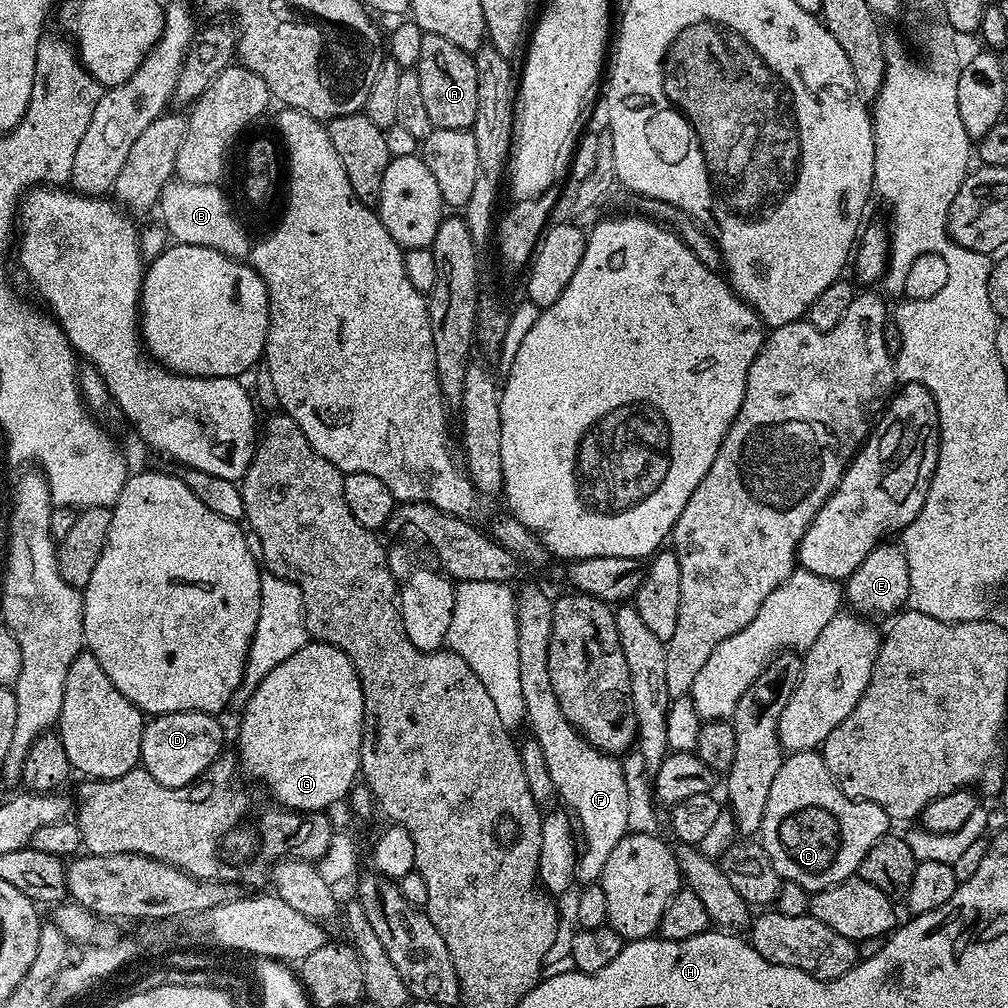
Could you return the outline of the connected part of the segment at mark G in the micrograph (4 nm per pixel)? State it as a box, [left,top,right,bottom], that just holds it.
[238,642,364,812]

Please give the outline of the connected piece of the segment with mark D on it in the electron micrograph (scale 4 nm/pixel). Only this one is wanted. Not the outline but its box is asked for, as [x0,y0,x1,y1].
[140,712,225,788]

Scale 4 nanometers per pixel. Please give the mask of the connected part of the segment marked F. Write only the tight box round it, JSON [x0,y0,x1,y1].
[516,584,628,885]

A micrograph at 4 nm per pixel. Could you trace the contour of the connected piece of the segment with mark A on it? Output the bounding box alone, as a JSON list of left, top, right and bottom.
[414,32,478,129]

